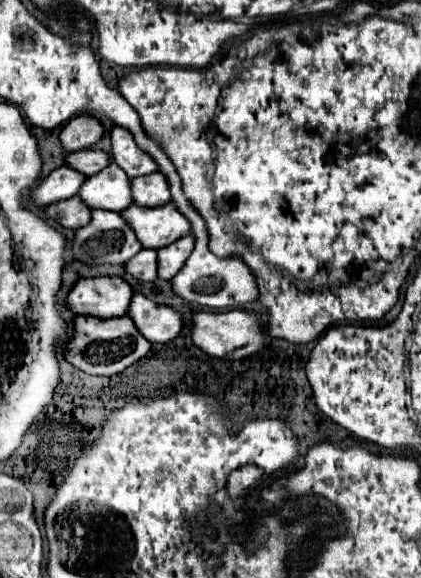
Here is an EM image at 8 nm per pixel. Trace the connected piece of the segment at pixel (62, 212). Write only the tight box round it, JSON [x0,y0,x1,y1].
[46,195,92,229]

